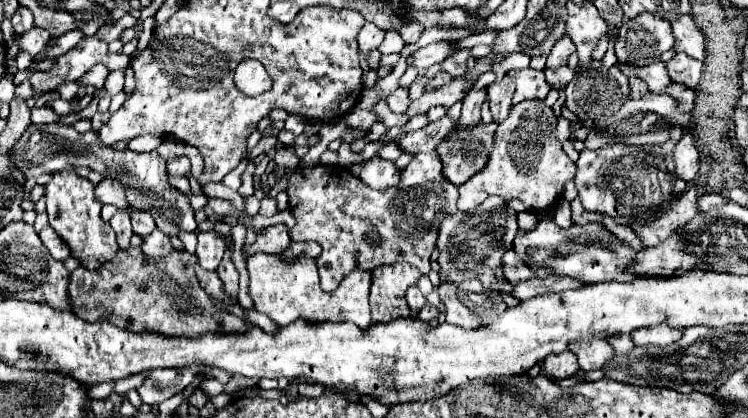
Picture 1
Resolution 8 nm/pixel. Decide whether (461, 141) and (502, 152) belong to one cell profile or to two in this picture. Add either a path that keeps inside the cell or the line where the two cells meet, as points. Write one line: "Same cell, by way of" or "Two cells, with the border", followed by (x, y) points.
Two cells, with the border (458, 185), (464, 184), (464, 181), (469, 180), (474, 173), (478, 172), (478, 169), (485, 167), (493, 147), (498, 123)

